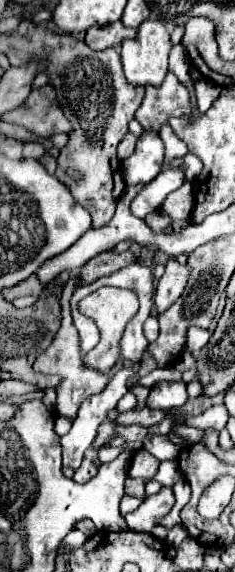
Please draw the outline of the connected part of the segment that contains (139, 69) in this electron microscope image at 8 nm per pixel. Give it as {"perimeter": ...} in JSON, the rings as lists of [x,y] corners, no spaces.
{"perimeter":[[[146,19],[138,35],[122,43],[122,65],[128,83],[160,85],[168,73],[172,41],[162,21]]]}

